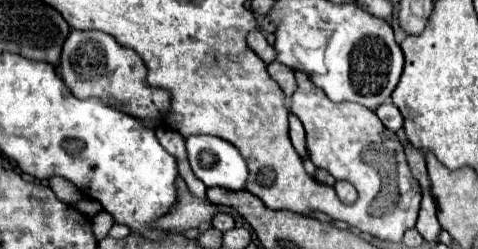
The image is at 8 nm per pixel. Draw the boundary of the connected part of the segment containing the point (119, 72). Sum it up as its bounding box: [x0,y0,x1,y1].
[60,31,170,121]

